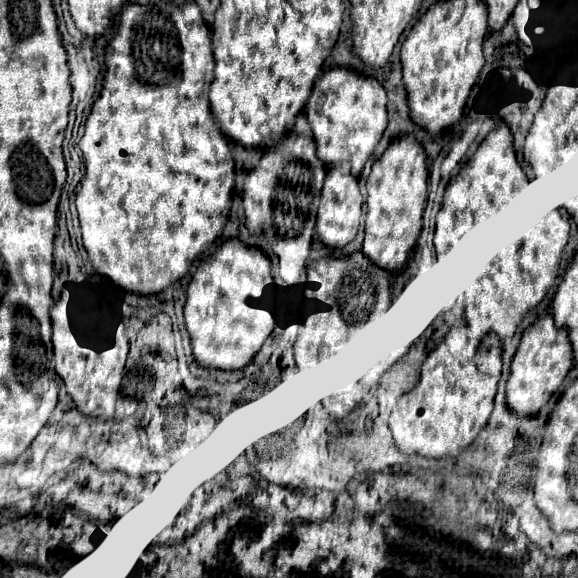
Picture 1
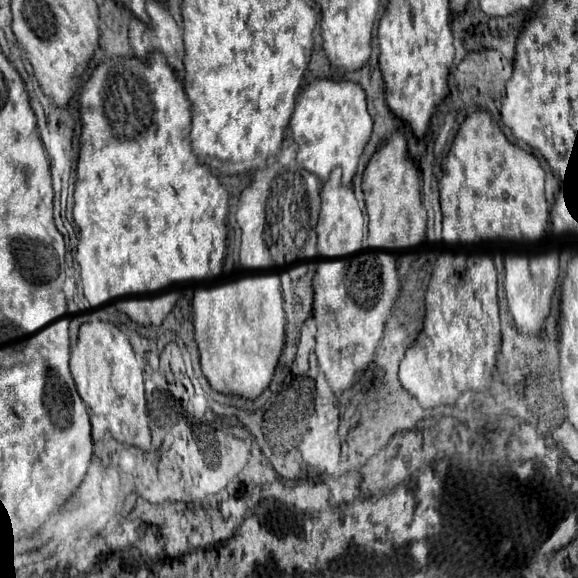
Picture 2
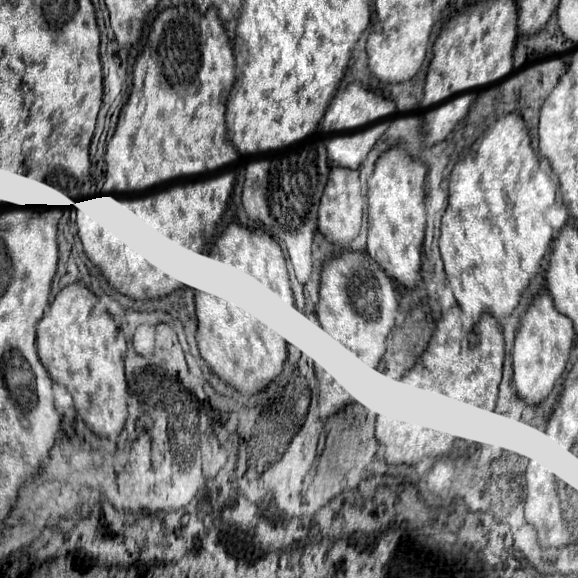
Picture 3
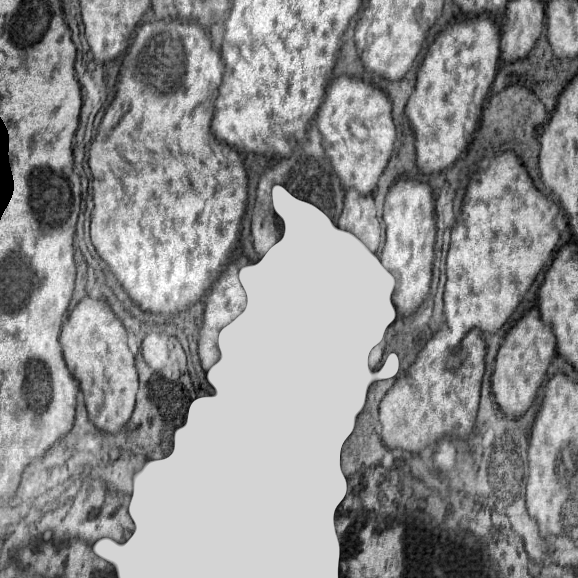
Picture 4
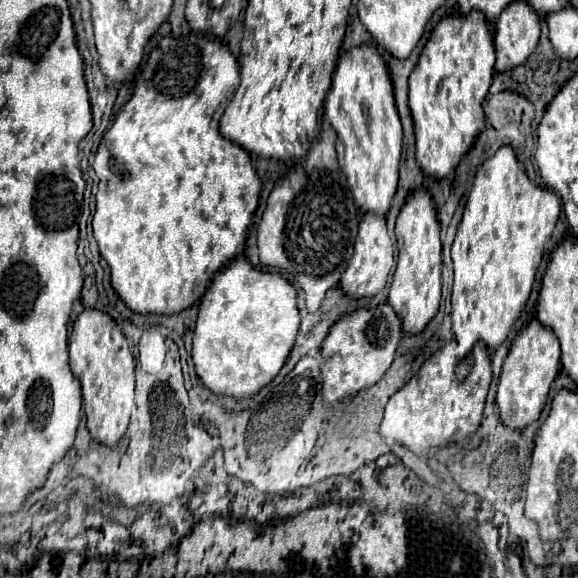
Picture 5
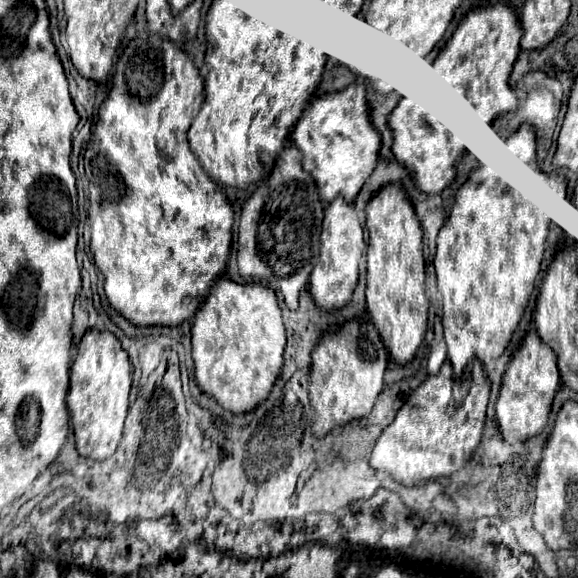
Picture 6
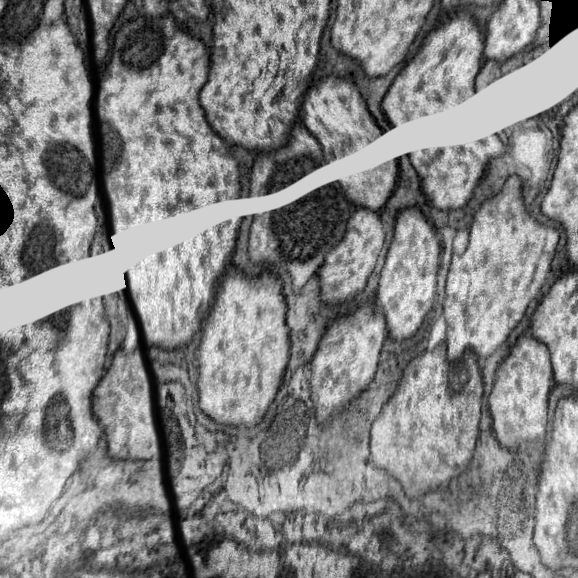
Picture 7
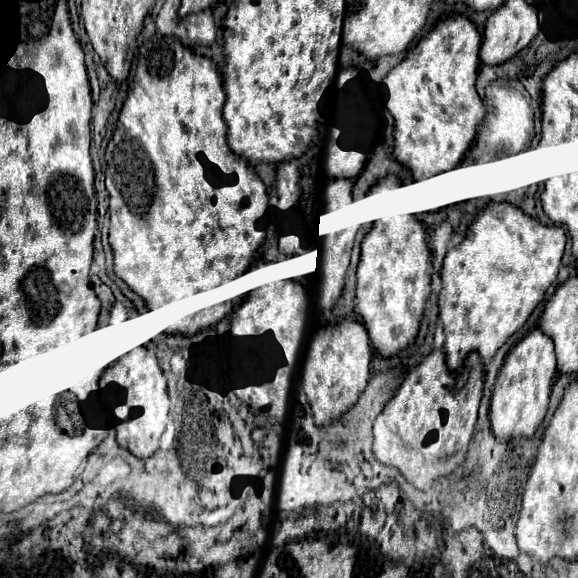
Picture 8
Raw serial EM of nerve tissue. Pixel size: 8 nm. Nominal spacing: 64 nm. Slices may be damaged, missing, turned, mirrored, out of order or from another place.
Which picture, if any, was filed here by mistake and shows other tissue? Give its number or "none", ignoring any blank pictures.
none

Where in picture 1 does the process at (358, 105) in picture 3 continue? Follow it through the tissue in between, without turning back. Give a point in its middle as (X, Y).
(348, 112)

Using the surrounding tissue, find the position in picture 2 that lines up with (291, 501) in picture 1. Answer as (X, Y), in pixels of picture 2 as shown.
(315, 487)

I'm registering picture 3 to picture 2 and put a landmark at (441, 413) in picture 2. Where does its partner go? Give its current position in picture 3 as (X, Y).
(402, 473)

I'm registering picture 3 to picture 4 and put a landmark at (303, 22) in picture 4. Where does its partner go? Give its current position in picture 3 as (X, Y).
(314, 31)

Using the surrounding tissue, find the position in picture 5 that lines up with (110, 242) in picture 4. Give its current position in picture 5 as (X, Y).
(109, 242)

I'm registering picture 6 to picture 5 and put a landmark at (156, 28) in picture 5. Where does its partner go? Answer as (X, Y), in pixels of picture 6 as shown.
(122, 23)

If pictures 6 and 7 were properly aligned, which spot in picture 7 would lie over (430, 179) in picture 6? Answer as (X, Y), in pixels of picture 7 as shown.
(448, 200)

